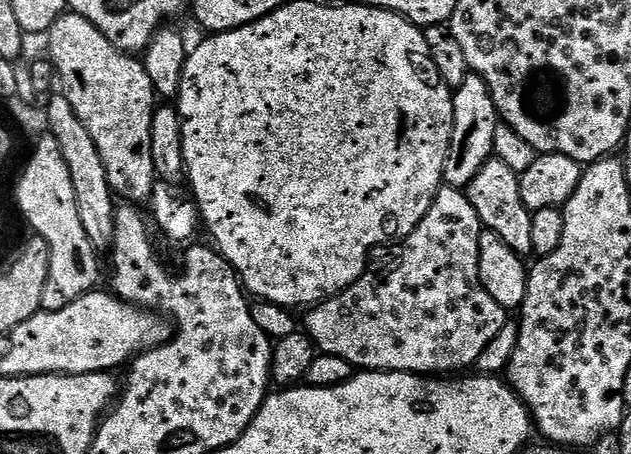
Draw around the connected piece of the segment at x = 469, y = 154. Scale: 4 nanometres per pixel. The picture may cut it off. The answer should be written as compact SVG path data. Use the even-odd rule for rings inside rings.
M471 72L464 80L462 87L453 91L453 96L454 127L450 137L450 155L446 157L444 182L447 186L464 188L493 155L500 115L494 98L490 95L488 84L478 74Z

